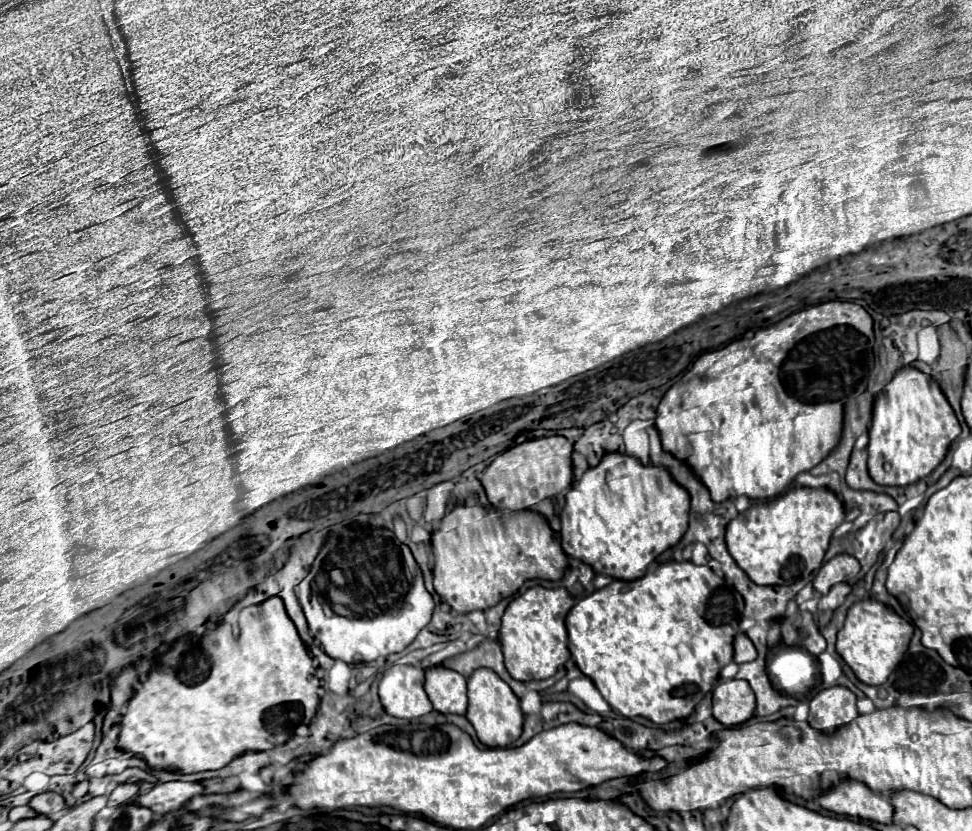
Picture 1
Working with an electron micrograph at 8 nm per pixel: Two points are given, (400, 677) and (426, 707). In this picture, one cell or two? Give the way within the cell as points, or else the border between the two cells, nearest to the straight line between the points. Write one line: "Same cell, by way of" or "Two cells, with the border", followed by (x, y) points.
Same cell, by way of (396, 688), (410, 696), (414, 709)

